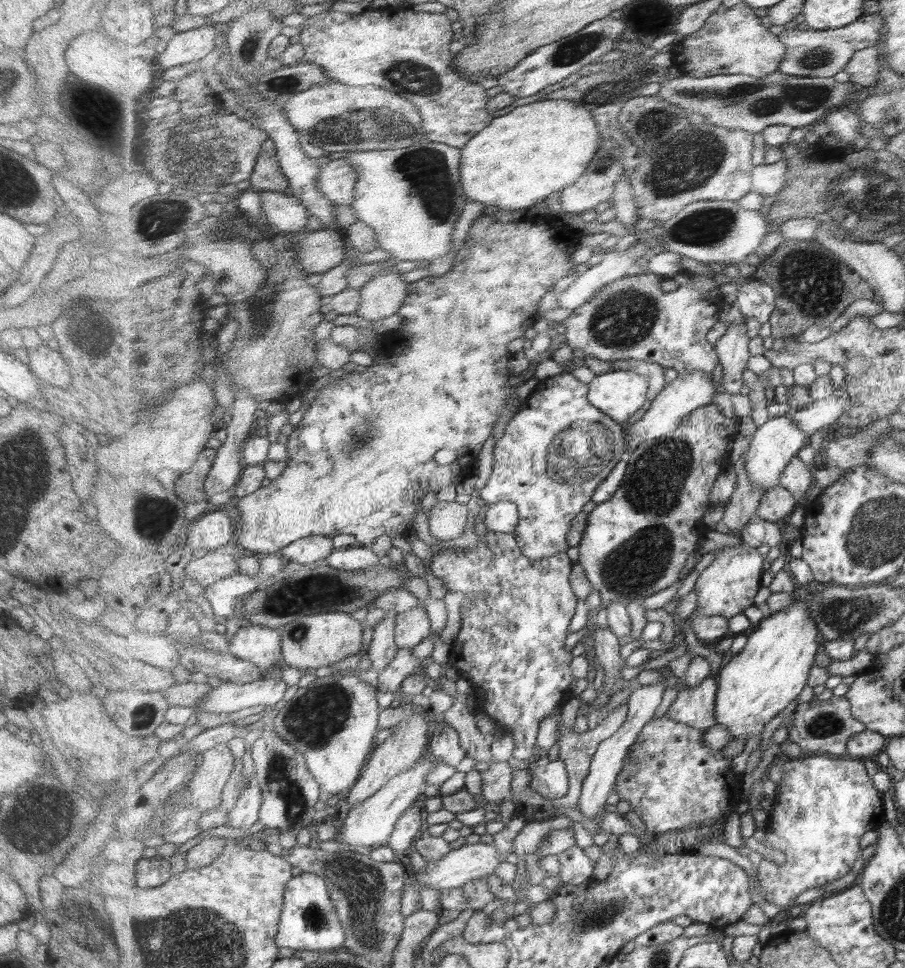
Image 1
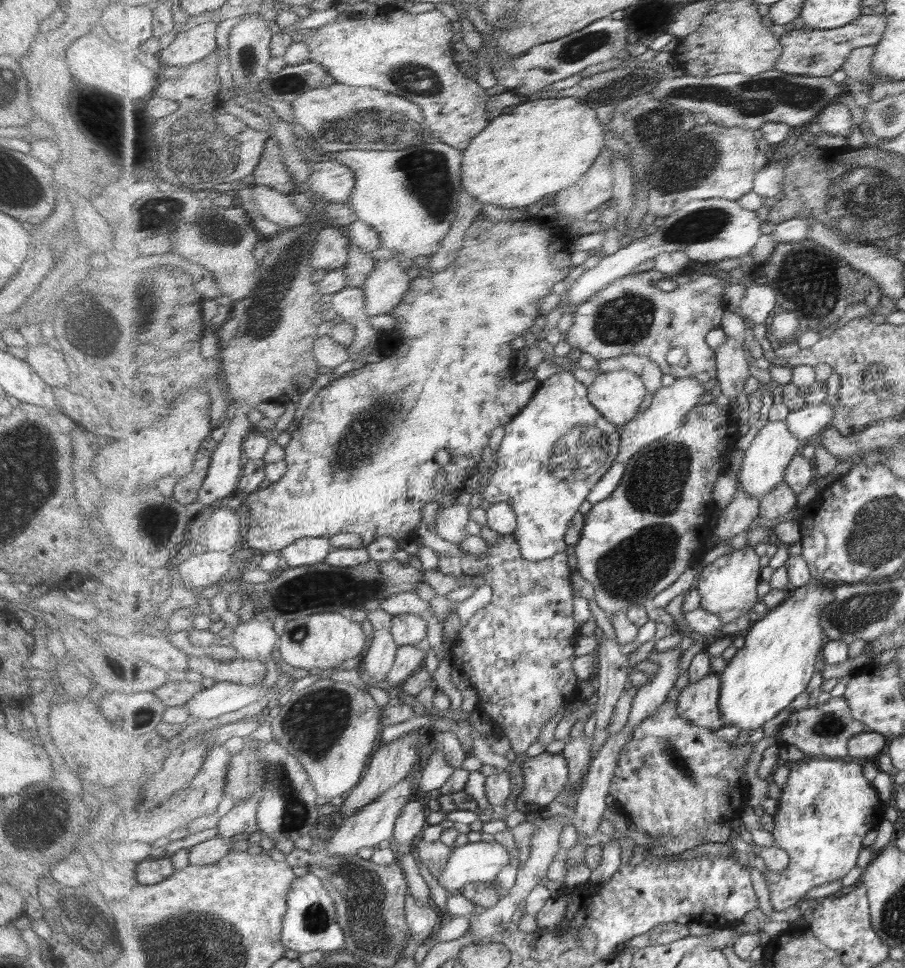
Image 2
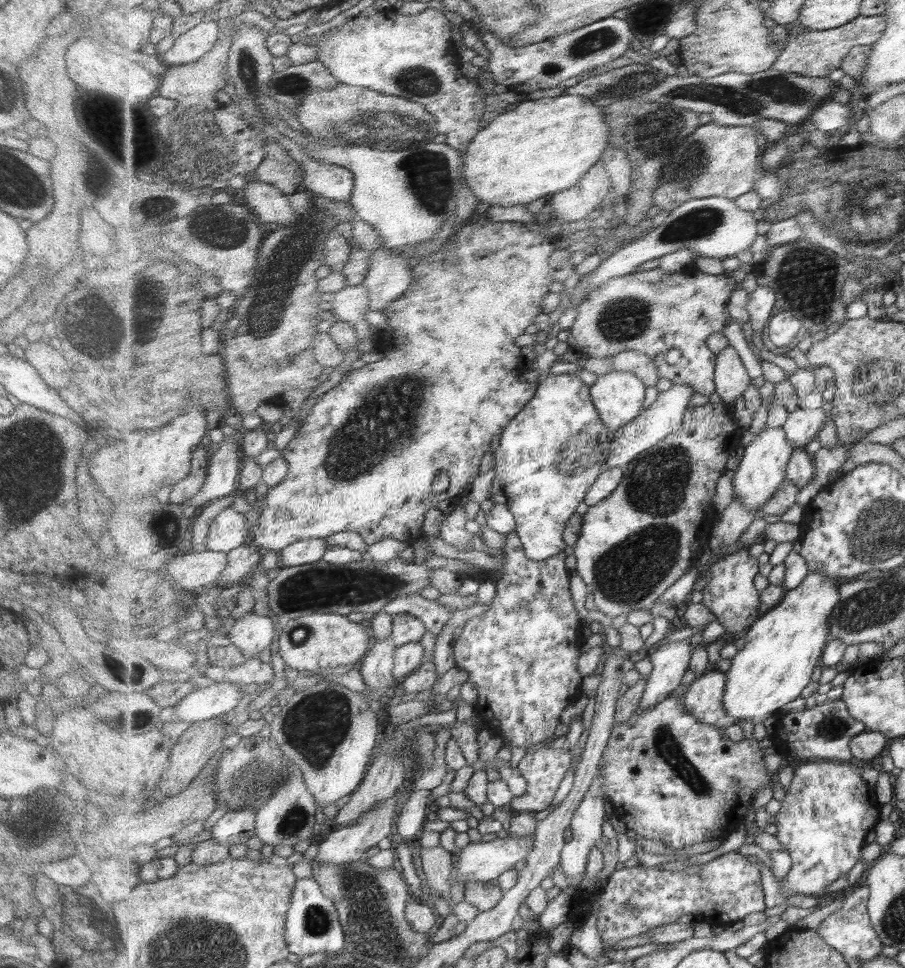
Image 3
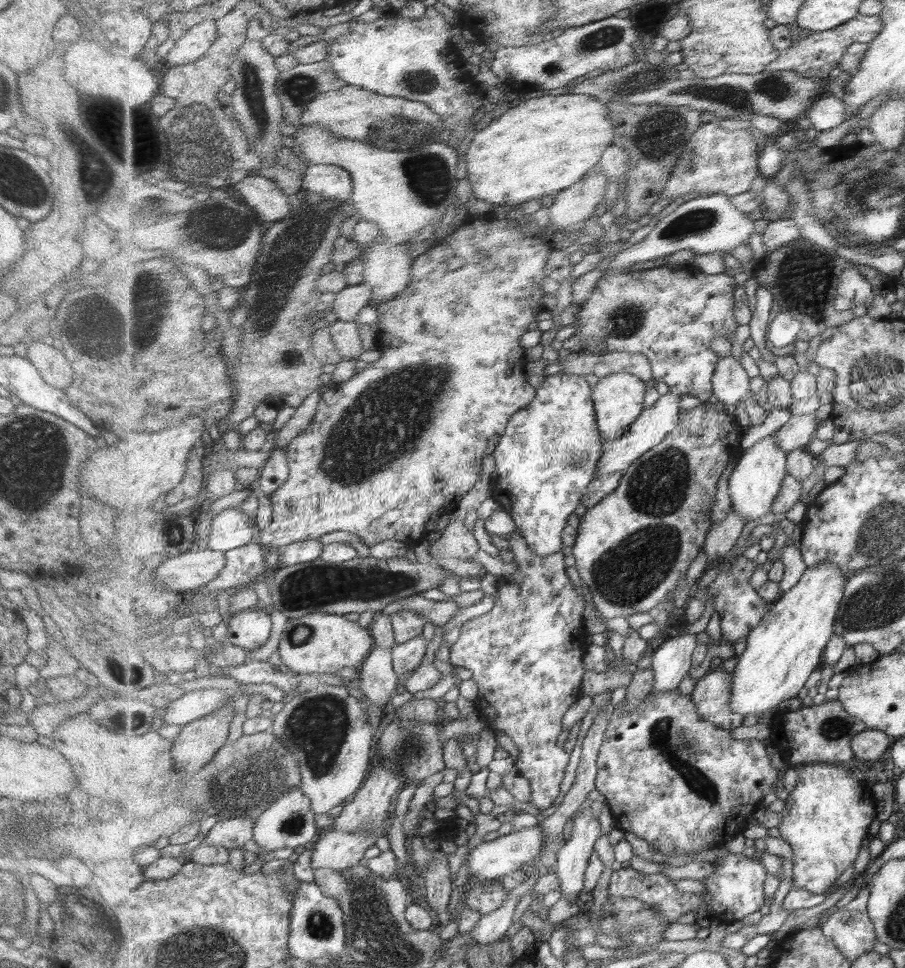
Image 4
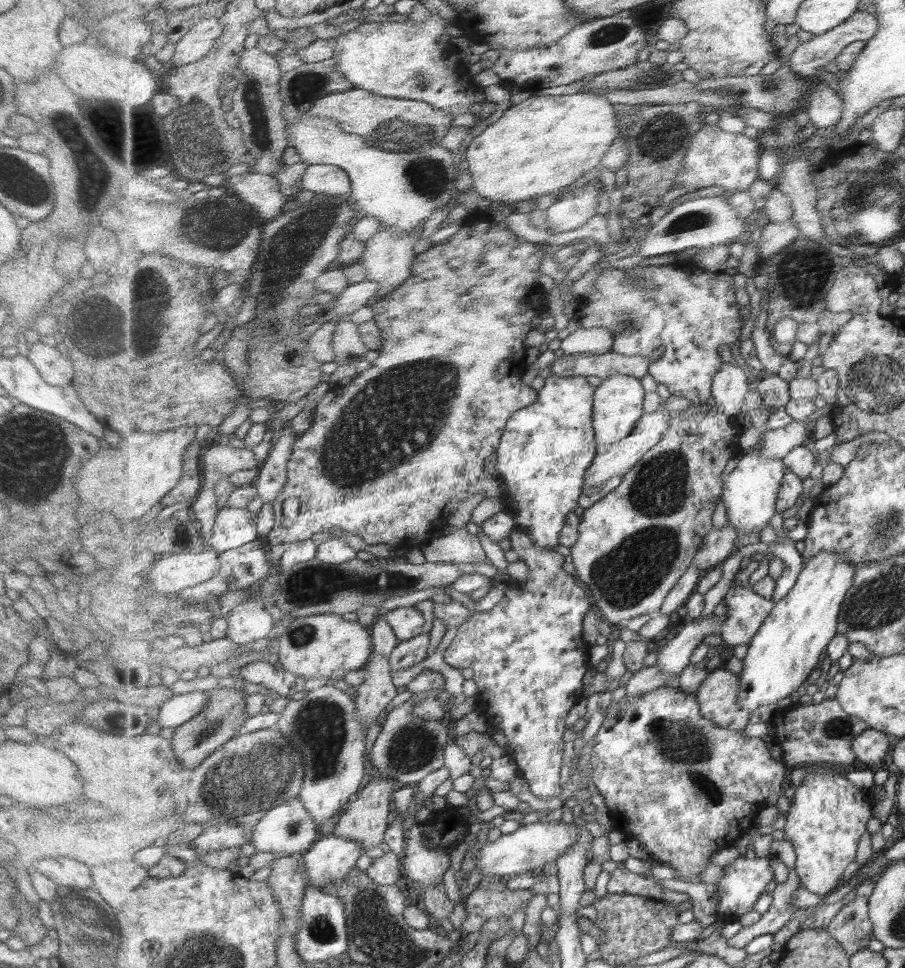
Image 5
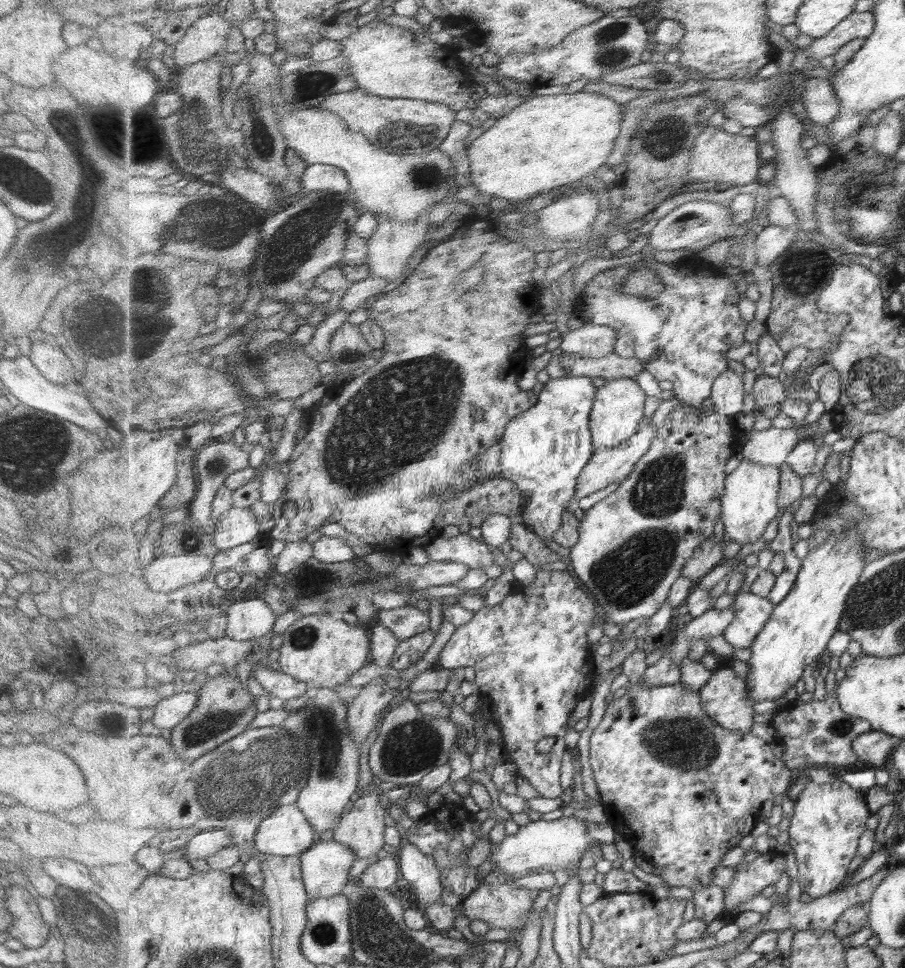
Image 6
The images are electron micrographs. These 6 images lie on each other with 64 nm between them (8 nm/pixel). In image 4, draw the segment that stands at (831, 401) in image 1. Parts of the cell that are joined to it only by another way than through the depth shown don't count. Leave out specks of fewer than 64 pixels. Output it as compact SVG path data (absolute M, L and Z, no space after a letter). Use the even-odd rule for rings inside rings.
M815 411L808 414L791 415L789 422L785 423L785 426L775 434L781 449L790 453L807 447L807 444L815 438L819 422Z

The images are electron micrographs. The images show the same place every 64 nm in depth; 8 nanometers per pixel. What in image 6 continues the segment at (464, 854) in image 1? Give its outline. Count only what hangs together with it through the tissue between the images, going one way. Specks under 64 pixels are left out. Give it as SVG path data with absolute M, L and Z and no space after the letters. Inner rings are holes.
M573 816L555 818L552 820L539 819L521 827L516 834L505 836L500 844L494 847L493 861L494 870L503 870L514 878L521 878L527 873L535 871L567 870L567 867L578 867L583 854L589 850L596 841L595 836L588 834L584 819L577 820Z

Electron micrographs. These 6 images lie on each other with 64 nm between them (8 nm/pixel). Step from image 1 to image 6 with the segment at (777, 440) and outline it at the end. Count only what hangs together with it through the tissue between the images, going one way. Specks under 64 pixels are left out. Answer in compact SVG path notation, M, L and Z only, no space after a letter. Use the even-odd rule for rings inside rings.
M743 460L726 480L725 495L722 497L722 514L727 538L742 544L761 540L767 526L777 518L780 507L781 467L761 465Z

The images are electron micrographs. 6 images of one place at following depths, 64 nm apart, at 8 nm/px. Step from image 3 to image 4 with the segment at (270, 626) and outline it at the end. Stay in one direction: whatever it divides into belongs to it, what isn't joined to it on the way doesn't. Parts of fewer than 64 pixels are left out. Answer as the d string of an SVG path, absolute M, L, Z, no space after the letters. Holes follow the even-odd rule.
M254 606L239 610L229 619L227 641L240 646L245 652L257 650L271 638L273 620L269 613L257 611Z

